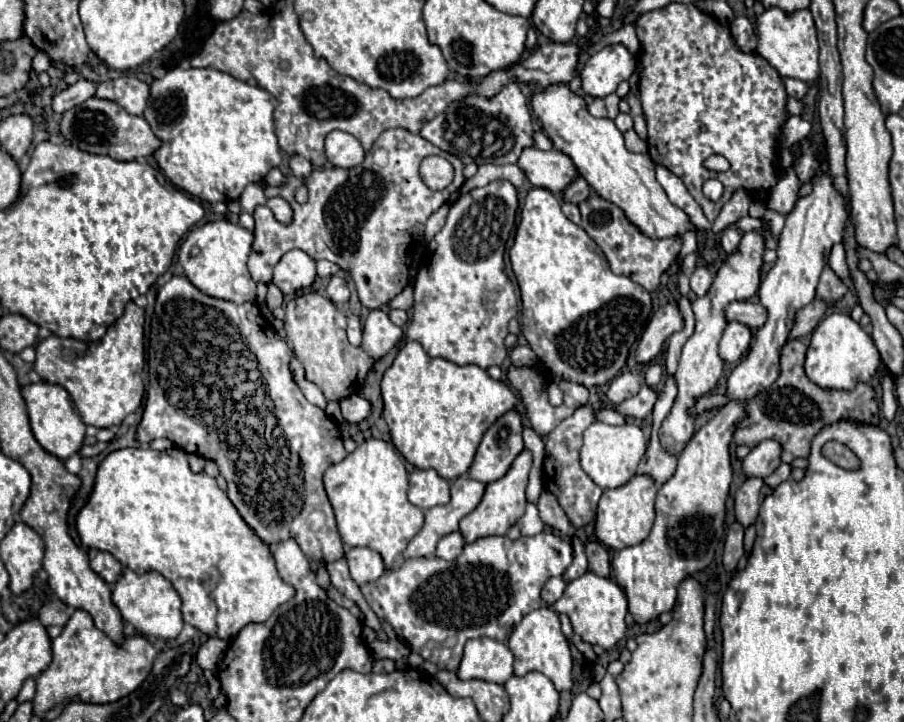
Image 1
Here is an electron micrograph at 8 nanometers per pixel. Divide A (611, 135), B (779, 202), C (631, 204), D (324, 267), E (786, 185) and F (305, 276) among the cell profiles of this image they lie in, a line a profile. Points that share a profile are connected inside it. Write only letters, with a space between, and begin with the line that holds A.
A C
B E
D
F

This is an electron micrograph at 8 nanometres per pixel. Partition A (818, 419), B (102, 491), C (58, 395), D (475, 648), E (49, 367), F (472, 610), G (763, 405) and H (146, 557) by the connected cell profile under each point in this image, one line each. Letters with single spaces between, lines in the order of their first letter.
A G
B H
C
D
E
F

